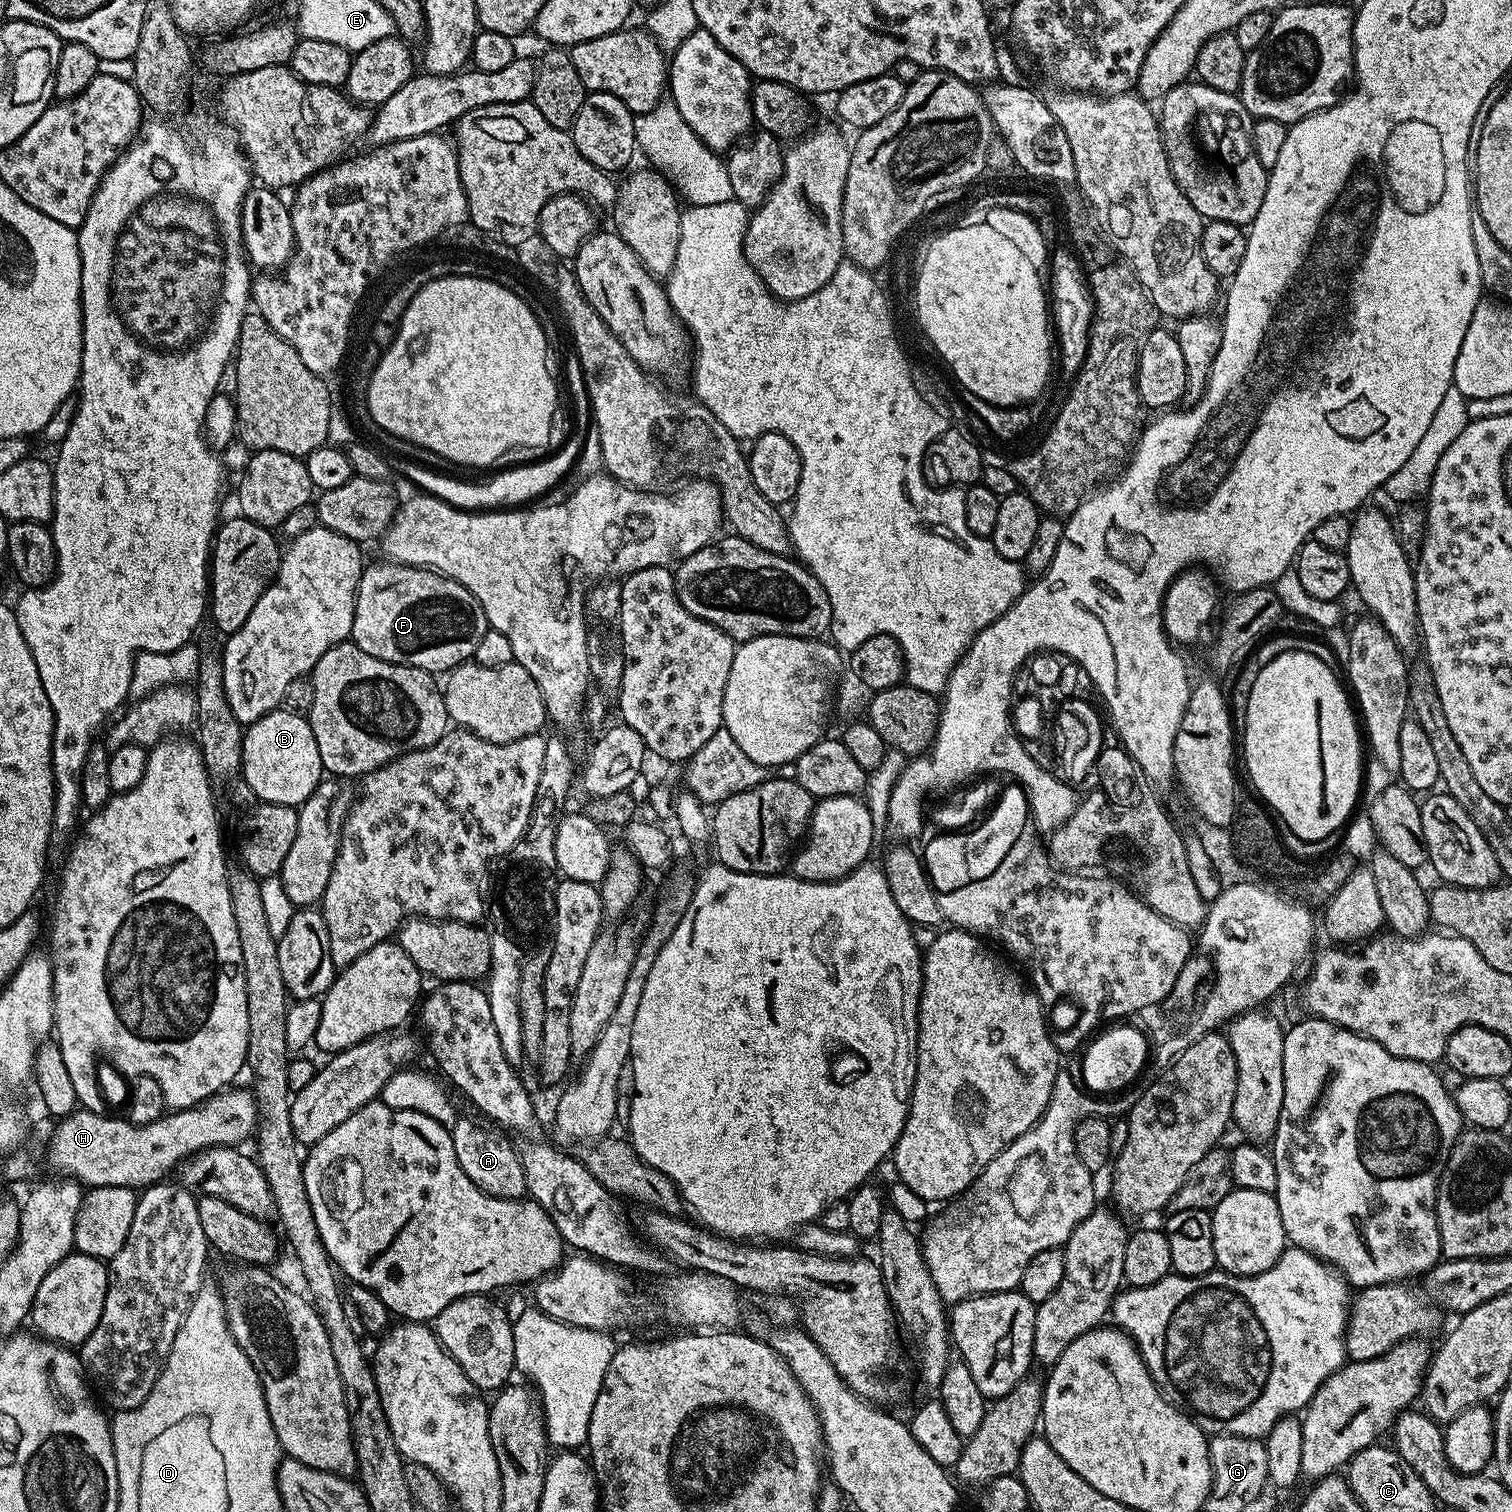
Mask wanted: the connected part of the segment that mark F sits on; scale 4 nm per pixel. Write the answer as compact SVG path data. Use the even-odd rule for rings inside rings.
M369 563L364 569L356 591L351 643L366 650L366 654L374 654L374 658L414 666L433 674L447 674L459 664L471 661L478 650L478 642L482 642L489 629L488 619L478 598L474 598L466 586L438 572L414 568L410 564L383 563Z

